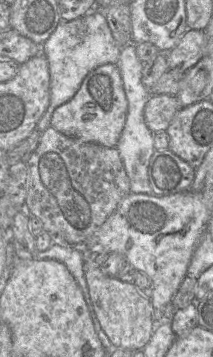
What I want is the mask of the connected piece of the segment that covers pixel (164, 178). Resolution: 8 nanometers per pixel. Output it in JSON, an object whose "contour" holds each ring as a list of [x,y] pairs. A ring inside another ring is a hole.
{"contour":[[[169,149],[153,153],[148,166],[152,196],[167,196],[189,190],[195,169]]]}

